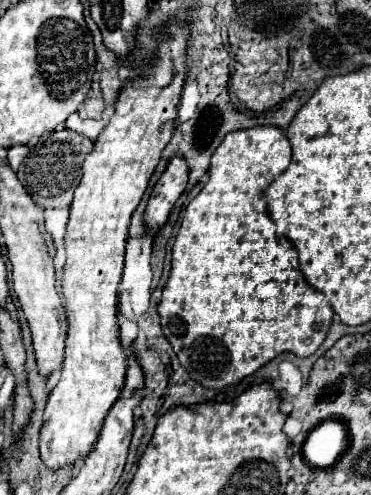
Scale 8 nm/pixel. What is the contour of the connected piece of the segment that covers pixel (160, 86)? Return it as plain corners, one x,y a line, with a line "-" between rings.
172,16
164,24
166,40
158,44
156,58
150,68
144,68
140,78
128,82
114,104
114,114
110,116
104,130
98,134
92,152
82,164
82,180
74,190
74,202
70,206
70,220
66,230
66,264
62,272
62,292
66,300
68,314
68,338
66,338
66,358
62,364
62,376
52,390
46,410
44,424
40,430
40,458
50,470
60,470
64,466
74,466
78,460
86,458
96,444
104,418
112,404
118,400
126,378
126,352
118,340
118,310
116,310
116,288
122,278
124,268
124,246
128,238
130,216
142,200
146,184
160,162
162,150
174,132
174,120
178,118
180,96
186,80
186,48
190,38
188,28
190,18
180,20

